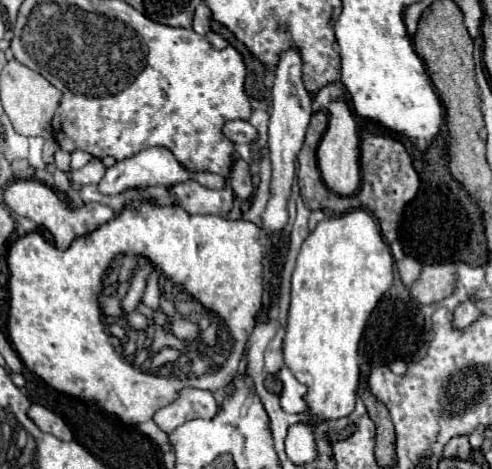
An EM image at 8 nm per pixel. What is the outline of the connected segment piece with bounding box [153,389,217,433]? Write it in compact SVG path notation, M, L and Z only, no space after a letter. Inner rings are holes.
M181 389L177 399L165 407L161 407L153 421L165 431L171 433L175 427L183 425L185 421L203 417L209 419L217 413L217 401L213 399L211 391L203 389Z

